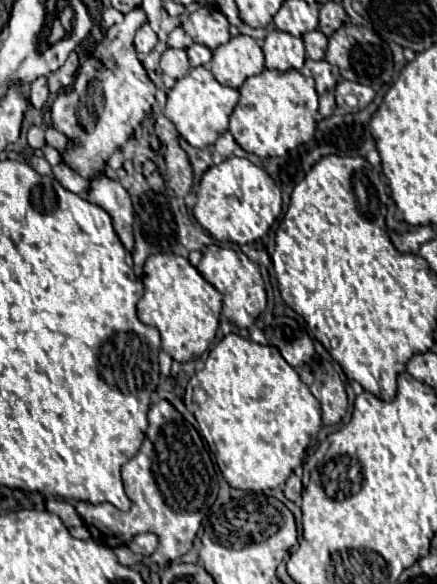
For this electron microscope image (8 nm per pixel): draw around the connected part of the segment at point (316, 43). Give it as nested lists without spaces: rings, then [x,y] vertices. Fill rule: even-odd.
[[[311,31],[303,35],[303,43],[307,49],[307,55],[313,61],[321,61],[325,57],[325,49],[327,49],[327,37],[321,31]]]

